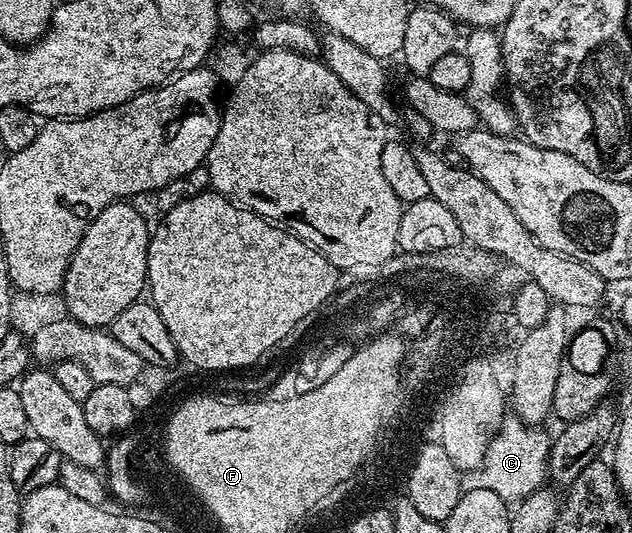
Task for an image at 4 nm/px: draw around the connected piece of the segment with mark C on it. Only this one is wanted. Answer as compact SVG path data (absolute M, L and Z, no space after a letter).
M514 415L508 416L491 438L483 465L470 474L470 488L494 491L508 503L518 503L533 491L544 488L549 477L547 460L551 454L552 438L546 437L542 431L542 428L527 425Z

